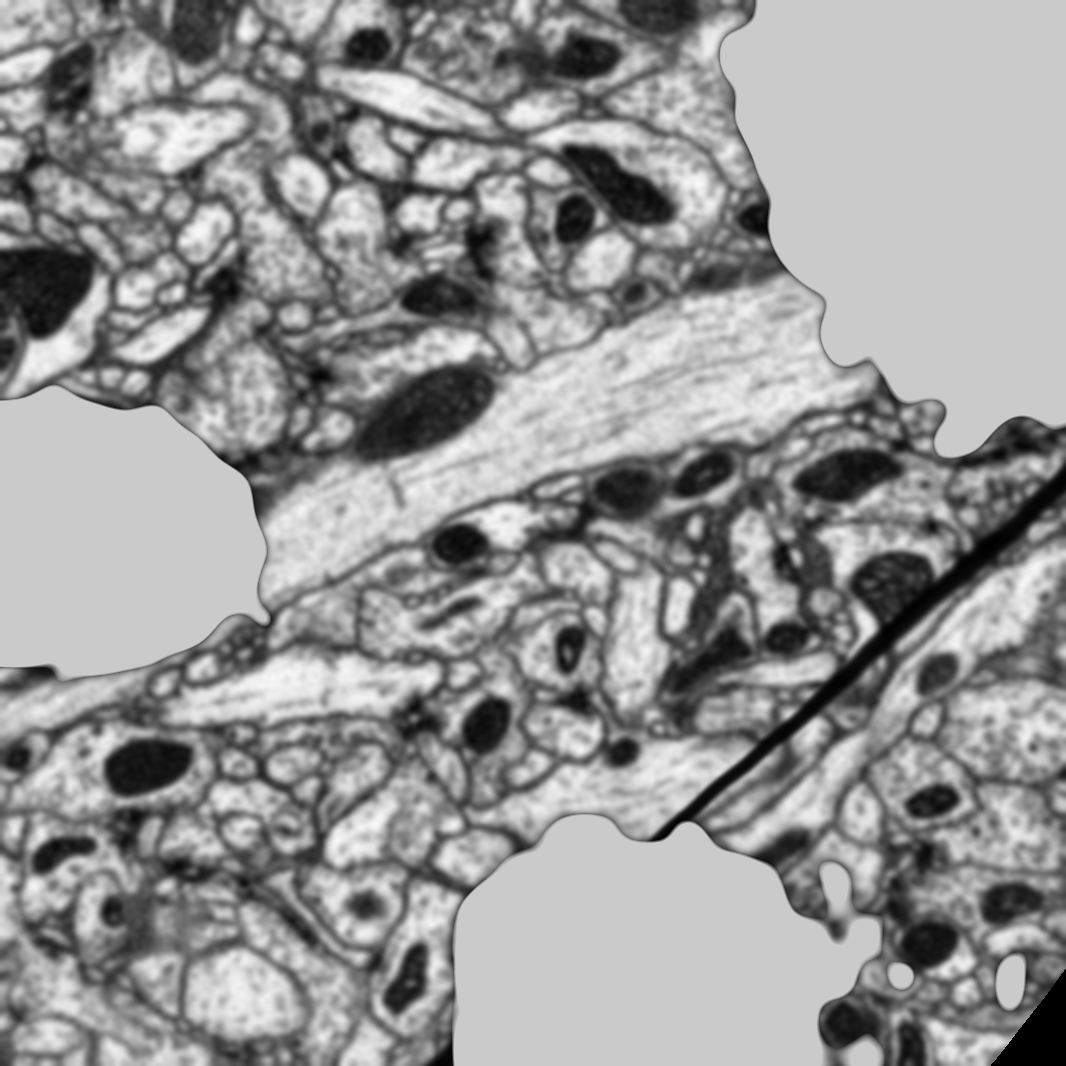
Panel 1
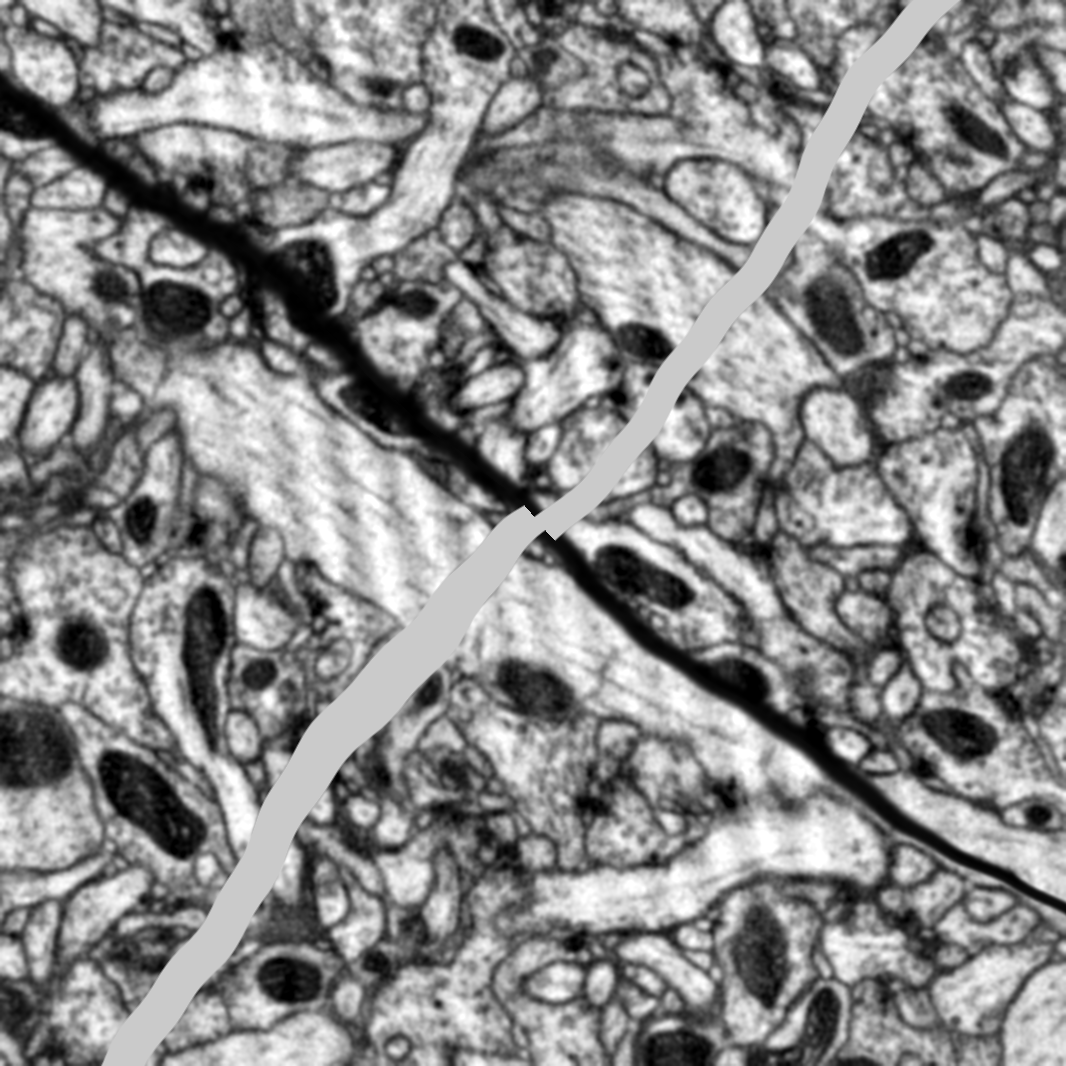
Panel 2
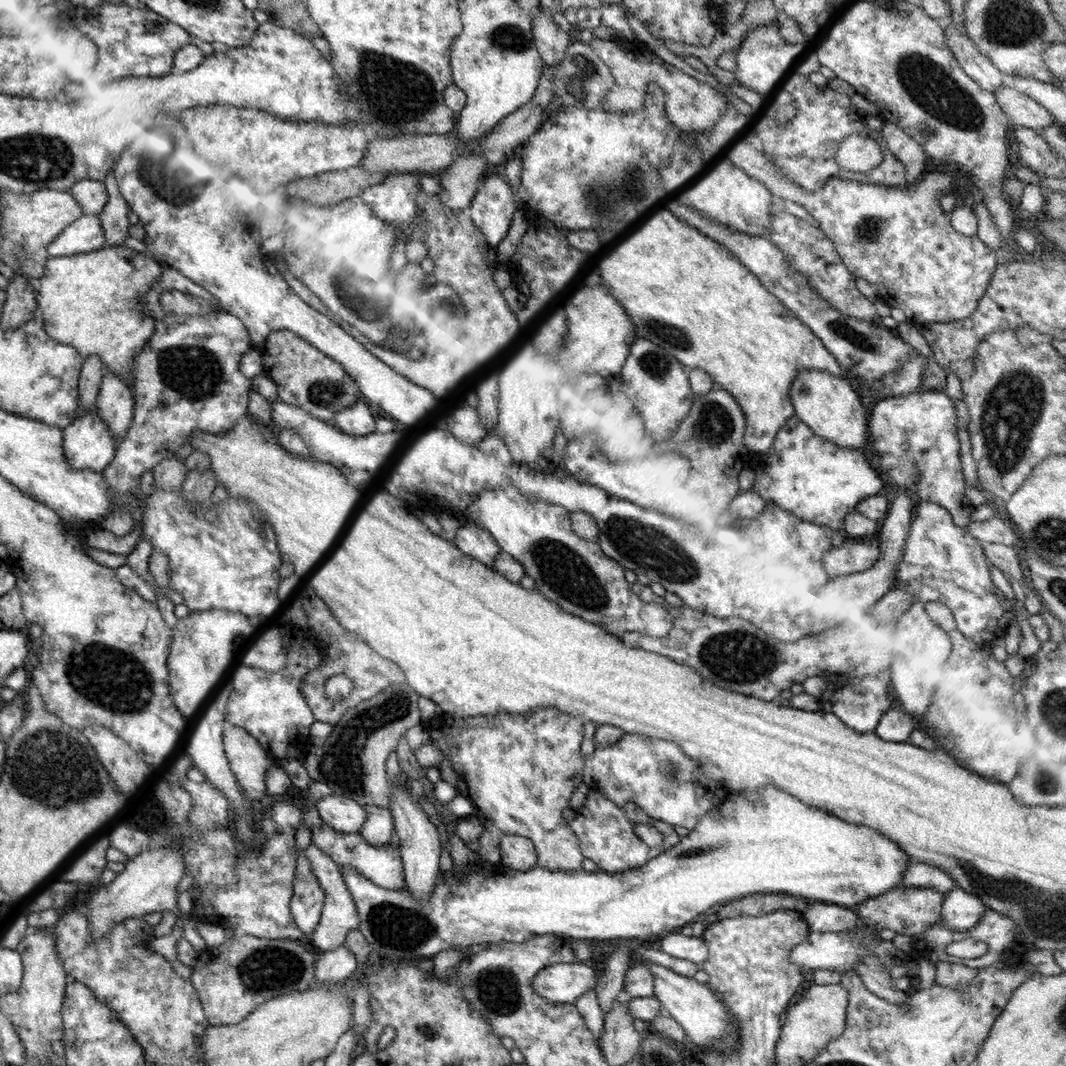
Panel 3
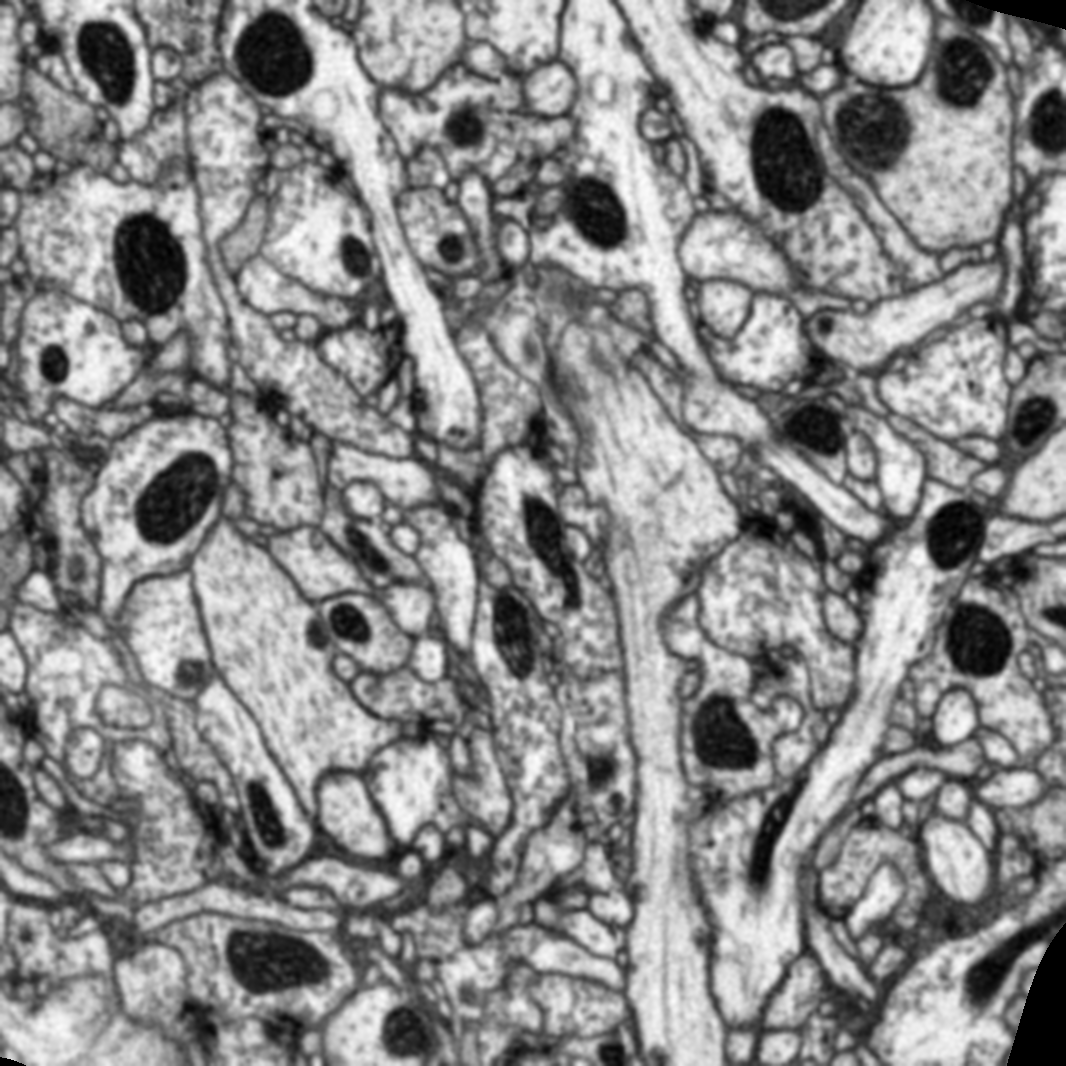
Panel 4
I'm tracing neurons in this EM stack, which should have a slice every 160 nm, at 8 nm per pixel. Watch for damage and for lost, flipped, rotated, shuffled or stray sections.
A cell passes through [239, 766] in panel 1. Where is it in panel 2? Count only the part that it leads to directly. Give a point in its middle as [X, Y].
[901, 695]

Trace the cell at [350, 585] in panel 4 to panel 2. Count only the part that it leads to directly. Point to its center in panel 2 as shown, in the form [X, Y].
[586, 363]

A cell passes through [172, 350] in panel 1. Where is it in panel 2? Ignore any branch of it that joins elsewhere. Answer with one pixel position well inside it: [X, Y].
[652, 951]

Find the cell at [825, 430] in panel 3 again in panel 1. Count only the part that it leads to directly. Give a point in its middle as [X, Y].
[479, 858]

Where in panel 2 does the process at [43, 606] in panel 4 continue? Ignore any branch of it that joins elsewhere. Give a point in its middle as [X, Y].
[734, 26]

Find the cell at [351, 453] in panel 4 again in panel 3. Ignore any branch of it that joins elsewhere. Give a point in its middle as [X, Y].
[528, 414]

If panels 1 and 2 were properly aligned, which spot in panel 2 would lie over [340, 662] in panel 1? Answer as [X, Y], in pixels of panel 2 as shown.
[748, 637]

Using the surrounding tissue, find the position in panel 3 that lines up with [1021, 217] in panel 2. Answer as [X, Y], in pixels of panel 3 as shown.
[997, 189]

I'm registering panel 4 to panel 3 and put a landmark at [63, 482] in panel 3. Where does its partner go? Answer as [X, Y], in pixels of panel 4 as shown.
[611, 64]

